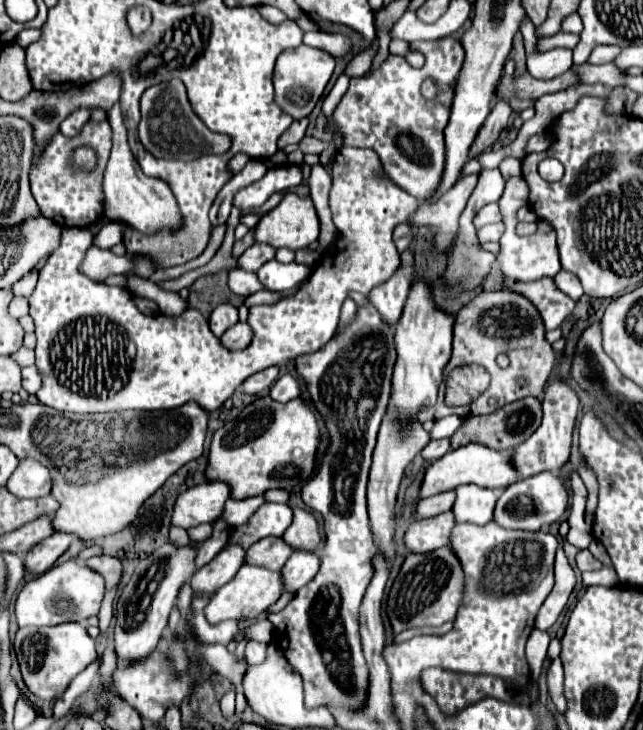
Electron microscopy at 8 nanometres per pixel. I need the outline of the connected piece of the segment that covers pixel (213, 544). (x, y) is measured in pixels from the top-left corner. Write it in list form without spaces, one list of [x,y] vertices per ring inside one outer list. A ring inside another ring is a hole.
[[[219,518],[213,522],[213,534],[205,542],[199,544],[199,556],[197,556],[197,568],[205,566],[217,552],[221,552],[229,542],[229,524]]]

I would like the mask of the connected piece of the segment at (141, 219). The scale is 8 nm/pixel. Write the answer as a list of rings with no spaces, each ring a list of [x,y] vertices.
[[[119,102],[111,106],[111,110],[107,112],[107,120],[113,130],[113,148],[111,148],[111,158],[109,158],[105,180],[103,180],[105,216],[111,220],[123,220],[145,234],[157,232],[161,228],[179,228],[181,216],[179,216],[179,208],[171,190],[167,188],[165,182],[145,176],[131,154],[131,148],[127,142],[127,128],[123,122]]]

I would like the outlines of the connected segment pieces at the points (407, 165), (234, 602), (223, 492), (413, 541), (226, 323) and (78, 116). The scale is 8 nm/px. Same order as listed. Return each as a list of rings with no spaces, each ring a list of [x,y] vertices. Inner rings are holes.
[[[447,36],[413,42],[411,48],[425,56],[425,66],[421,70],[411,68],[405,58],[389,54],[371,74],[351,78],[351,86],[333,112],[333,118],[343,132],[345,146],[375,150],[389,178],[423,202],[441,180],[443,128],[449,120],[455,80],[463,64],[463,46]],[[429,78],[437,86],[437,96],[433,100],[421,96],[421,84]]]
[[[245,564],[231,582],[227,582],[225,586],[221,586],[215,592],[215,596],[211,598],[211,602],[205,608],[205,616],[211,624],[217,624],[227,618],[257,618],[271,604],[275,604],[281,594],[283,594],[281,572],[271,572],[269,568],[263,568],[263,566]]]
[[[203,482],[183,492],[173,510],[171,524],[181,528],[193,528],[203,522],[213,522],[221,516],[225,502],[231,498],[231,486],[227,482]]]
[[[451,510],[433,518],[417,520],[409,526],[405,534],[405,544],[411,552],[431,552],[449,544],[453,528],[455,516],[451,516]]]
[[[221,304],[217,306],[213,312],[211,312],[211,318],[209,318],[209,328],[215,336],[221,336],[227,328],[231,328],[233,324],[237,324],[239,318],[237,318],[237,308],[231,306],[231,304]]]
[[[79,108],[79,110],[71,112],[71,114],[61,122],[61,132],[63,132],[65,136],[75,136],[75,134],[81,130],[81,126],[89,120],[89,116],[91,116],[91,110],[87,110],[87,108]]]

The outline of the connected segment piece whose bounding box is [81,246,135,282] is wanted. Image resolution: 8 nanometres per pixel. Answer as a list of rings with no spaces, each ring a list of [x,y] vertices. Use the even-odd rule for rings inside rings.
[[[93,246],[87,252],[87,258],[81,266],[81,272],[101,282],[111,274],[129,274],[133,270],[135,270],[135,262],[129,256],[115,256],[113,252],[103,252],[97,246]]]

